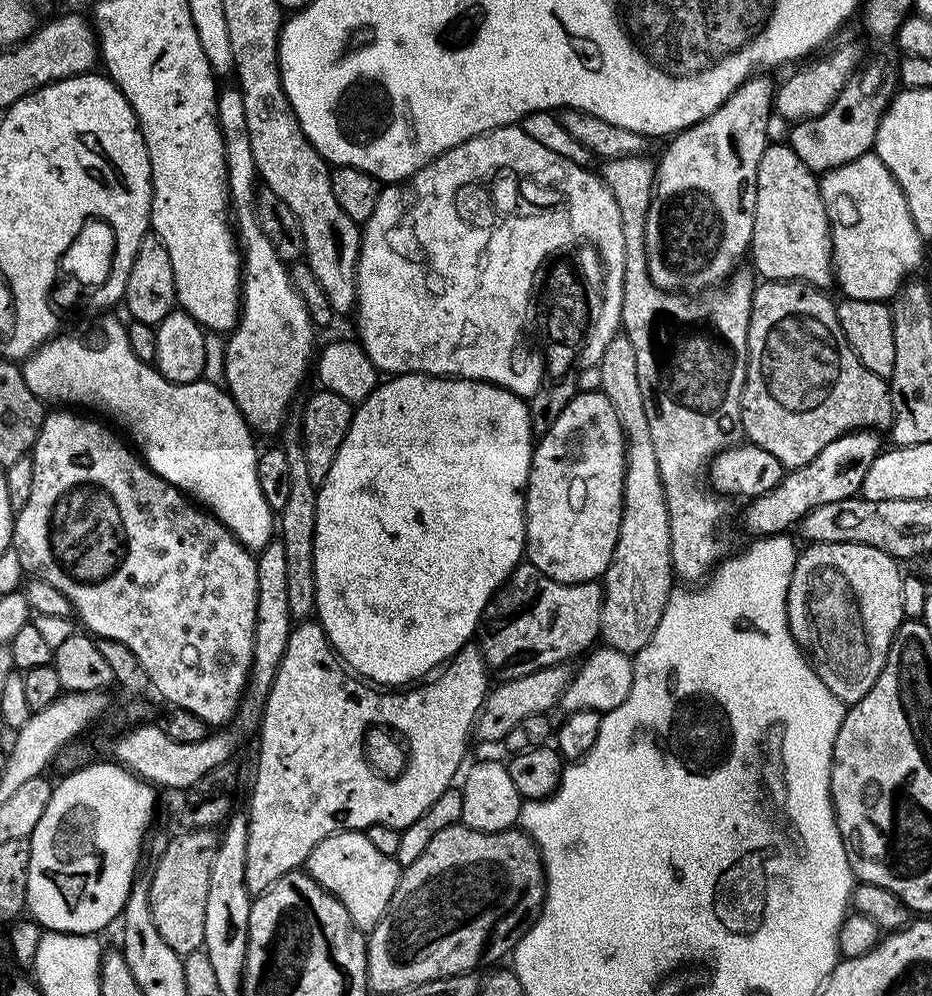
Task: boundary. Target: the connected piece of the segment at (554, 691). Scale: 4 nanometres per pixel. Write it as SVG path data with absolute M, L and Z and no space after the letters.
M555 664L542 670L534 670L534 674L526 674L522 678L500 680L497 683L497 688L495 685L489 691L488 697L482 702L480 713L476 715L475 739L477 741L480 739L484 744L499 745L506 738L506 734L510 734L510 730L514 730L514 726L518 726L518 722L522 722L522 718L530 718L530 714L538 714L539 712L551 713L551 708L555 709L559 705L560 696L566 690L566 686L572 681L572 678L573 673L570 671L568 664Z

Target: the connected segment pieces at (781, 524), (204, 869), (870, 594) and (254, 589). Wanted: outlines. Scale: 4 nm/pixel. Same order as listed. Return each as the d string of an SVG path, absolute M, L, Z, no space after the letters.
M861 430L848 432L844 436L834 438L834 442L826 442L806 466L798 466L785 471L782 482L761 496L751 497L744 508L744 528L749 537L763 538L787 533L799 523L810 510L818 510L818 506L826 506L826 502L842 502L842 498L857 495L864 487L866 474L874 458L882 451L882 444L875 431Z
M194 828L181 833L165 843L157 859L160 861L152 868L150 912L154 914L158 934L166 938L166 946L183 958L204 947L206 894L210 890L210 866L214 866L218 836L210 828Z
M808 544L807 547L797 555L794 574L790 578L788 587L788 622L792 626L793 636L799 638L806 645L807 655L810 663L815 668L818 678L826 682L826 690L834 694L845 706L857 704L878 682L878 674L882 674L882 666L886 666L886 654L890 654L890 646L894 642L894 634L898 626L904 623L906 617L902 610L902 586L906 582L905 577L900 577L901 565L893 556L882 550L874 550L874 546L862 546L861 544Z
M72 410L52 411L45 415L36 444L32 447L30 455L34 462L34 487L26 506L22 506L22 510L16 513L16 525L12 531L12 547L21 559L22 568L29 573L32 571L31 575L35 579L50 582L54 590L62 590L62 594L66 594L70 602L75 619L80 619L93 637L110 638L114 642L130 646L142 670L146 670L149 685L153 689L157 688L169 700L169 705L190 710L190 714L198 714L198 718L202 718L202 722L210 726L224 724L231 716L233 719L248 687L248 672L252 668L254 654L254 622L258 606L258 570L255 555L249 548L242 546L242 542L238 542L236 535L219 518L193 502L170 482L154 474L154 470L150 470L123 439L120 441L107 428L107 423L99 424L96 420L75 416L72 413L75 411Z

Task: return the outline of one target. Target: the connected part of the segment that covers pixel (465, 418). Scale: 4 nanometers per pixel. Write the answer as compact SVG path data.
M409 374L407 376L393 375L385 379L385 382L377 383L376 388L365 400L359 401L358 407L353 411L350 430L346 430L346 438L342 438L342 447L334 458L334 466L330 466L330 474L318 485L316 494L316 535L314 536L314 578L316 579L316 610L315 615L318 622L328 635L328 641L332 644L332 651L344 661L345 665L357 677L371 682L376 686L412 686L423 681L429 674L435 673L437 669L448 663L458 650L462 650L464 644L469 643L477 635L481 627L480 615L484 607L492 600L492 595L500 588L500 583L507 581L512 573L516 571L521 563L524 551L524 493L528 487L528 471L532 468L532 449L534 437L530 426L530 414L528 405L521 397L516 396L510 390L499 388L497 384L488 384L484 380L462 380L449 378L447 376L422 376Z

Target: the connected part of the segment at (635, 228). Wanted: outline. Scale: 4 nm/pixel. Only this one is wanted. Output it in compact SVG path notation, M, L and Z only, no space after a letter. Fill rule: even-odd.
M647 155L627 156L626 158L614 158L613 160L603 161L602 179L604 184L614 194L614 202L618 202L618 214L622 218L622 242L624 243L624 273L622 274L622 332L630 338L634 350L638 354L638 386L642 386L642 398L646 406L646 422L650 422L650 439L654 442L654 454L658 458L658 474L662 478L662 486L666 494L668 503L668 517L670 518L670 554L672 555L672 570L677 581L683 582L688 586L696 586L701 583L715 569L721 560L729 555L730 549L724 541L724 536L720 531L724 528L724 519L728 516L729 501L725 497L712 491L711 487L705 486L706 473L709 464L713 459L731 448L741 443L744 436L744 427L740 417L740 407L742 406L742 390L746 382L748 373L748 335L750 334L750 310L752 309L752 296L756 293L757 281L753 273L744 266L737 267L736 271L728 277L726 283L717 291L717 296L709 295L704 308L699 308L695 304L695 299L689 298L683 292L666 292L663 288L654 283L647 270L647 252L644 245L644 235L646 234L647 208L651 204L653 189L656 186L657 165L651 160L648 161Z

